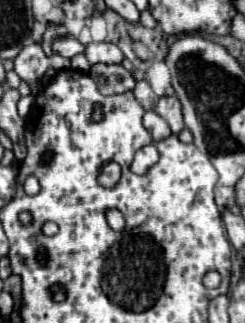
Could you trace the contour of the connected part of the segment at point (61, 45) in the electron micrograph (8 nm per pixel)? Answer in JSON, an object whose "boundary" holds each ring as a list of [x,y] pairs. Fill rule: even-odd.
{"boundary":[[[68,37],[68,39],[54,39],[54,41],[52,41],[52,53],[62,55],[62,57],[66,57],[66,59],[72,59],[74,55],[84,53],[84,45],[78,43],[74,37]]]}

